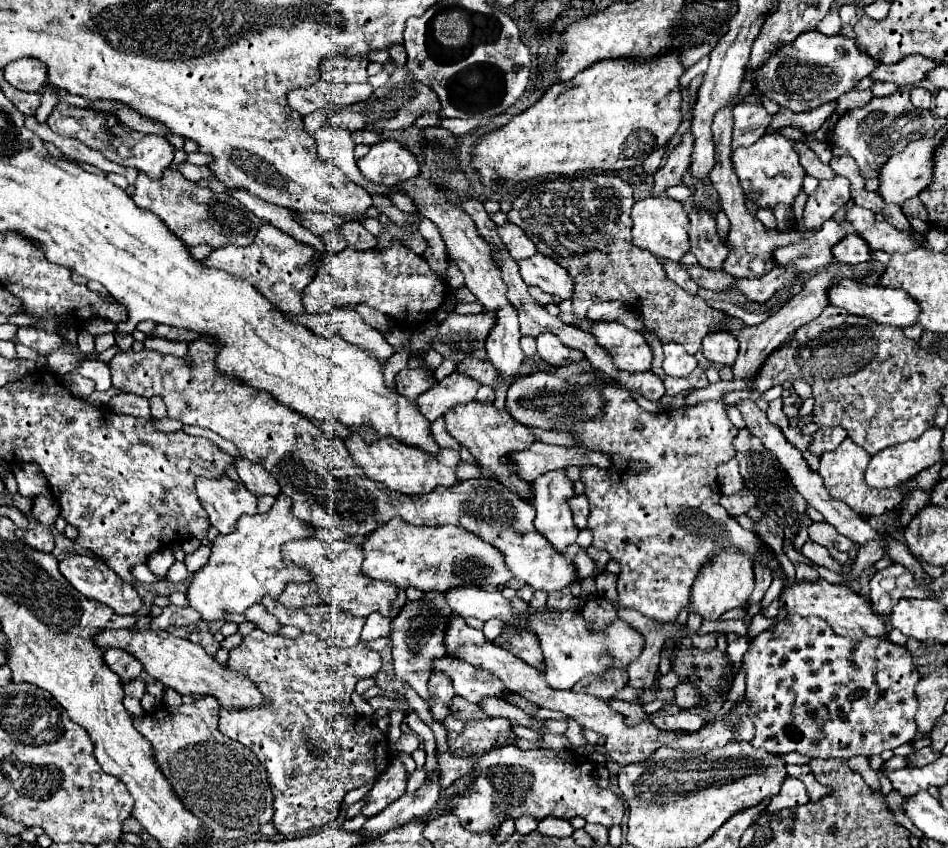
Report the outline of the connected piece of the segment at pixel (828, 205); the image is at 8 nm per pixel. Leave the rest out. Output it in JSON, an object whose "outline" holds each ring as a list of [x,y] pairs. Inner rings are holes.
{"outline":[[[835,175],[833,179],[825,179],[819,183],[815,193],[809,195],[805,203],[805,215],[803,215],[803,229],[819,229],[823,221],[831,219],[833,213],[843,207],[851,199],[851,189],[847,179],[843,175]]]}

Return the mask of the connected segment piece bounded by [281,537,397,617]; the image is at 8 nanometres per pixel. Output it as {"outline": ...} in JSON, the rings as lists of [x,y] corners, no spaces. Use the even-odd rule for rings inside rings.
{"outline":[[[313,537],[293,539],[283,545],[281,555],[285,561],[305,567],[311,573],[311,581],[319,587],[319,595],[325,603],[335,605],[339,609],[347,609],[357,617],[369,617],[369,613],[379,611],[381,615],[389,615],[391,601],[397,597],[397,587],[387,581],[377,581],[365,577],[359,567],[363,561],[363,553],[357,545],[347,541],[319,541]]]}

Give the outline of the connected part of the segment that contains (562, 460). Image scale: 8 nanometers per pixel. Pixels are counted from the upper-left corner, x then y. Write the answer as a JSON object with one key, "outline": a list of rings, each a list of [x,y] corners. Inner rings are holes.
{"outline":[[[535,441],[527,451],[515,451],[511,455],[511,467],[519,471],[519,479],[533,483],[539,475],[555,469],[565,469],[569,465],[585,467],[595,465],[601,469],[611,467],[611,459],[599,451],[587,451],[583,447],[559,447]]]}

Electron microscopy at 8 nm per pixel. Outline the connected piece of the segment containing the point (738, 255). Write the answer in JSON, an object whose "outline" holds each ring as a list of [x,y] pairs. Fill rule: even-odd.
{"outline":[[[727,107],[725,111],[719,111],[713,119],[713,139],[715,139],[715,159],[717,159],[717,165],[715,169],[711,171],[711,181],[713,181],[713,187],[717,189],[719,193],[719,199],[721,199],[721,209],[725,211],[729,223],[731,223],[731,229],[729,229],[729,237],[727,237],[727,249],[729,249],[729,255],[723,263],[723,271],[727,271],[729,275],[734,278],[754,278],[756,275],[761,277],[765,273],[771,271],[773,267],[773,251],[777,247],[783,247],[787,243],[795,243],[795,241],[805,241],[809,239],[815,231],[807,231],[807,233],[801,233],[801,231],[787,231],[787,233],[779,233],[779,231],[767,231],[763,227],[763,223],[755,217],[749,215],[747,207],[745,207],[745,195],[739,187],[739,179],[737,175],[733,173],[733,165],[731,165],[731,129],[733,129],[733,115],[731,115],[731,109]]]}

